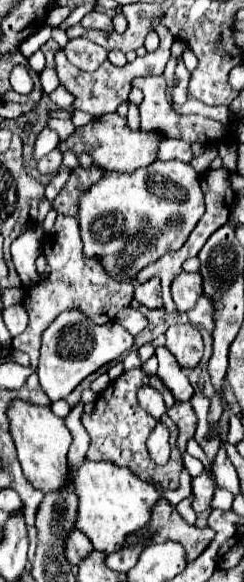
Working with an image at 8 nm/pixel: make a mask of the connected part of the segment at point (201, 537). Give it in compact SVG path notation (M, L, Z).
M158 502L158 506L154 506L154 518L150 518L150 526L146 526L146 530L138 530L138 534L130 534L126 544L142 544L144 540L146 546L162 544L168 540L180 542L186 550L186 562L192 562L204 552L212 538L214 530L208 526L198 530L196 526L188 524L174 506L168 502Z

